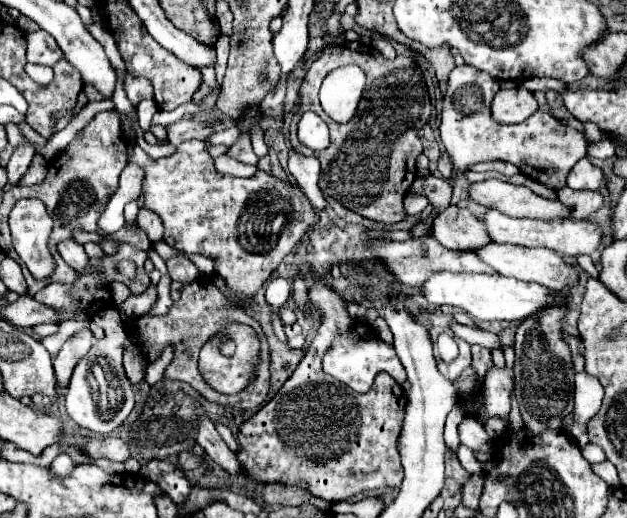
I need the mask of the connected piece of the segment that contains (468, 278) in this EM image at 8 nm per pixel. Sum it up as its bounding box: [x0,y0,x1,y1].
[420,271,554,321]

